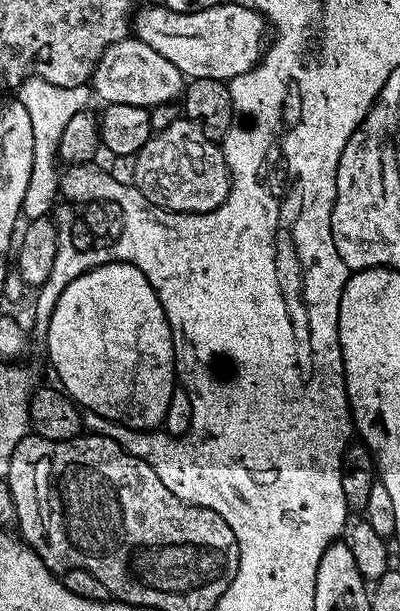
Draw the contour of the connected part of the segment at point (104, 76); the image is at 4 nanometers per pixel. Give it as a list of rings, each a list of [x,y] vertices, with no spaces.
[[[135,36],[113,42],[110,48],[106,48],[98,60],[90,83],[95,97],[101,98],[101,103],[134,104],[149,108],[177,101],[183,95],[185,85],[184,75],[178,72],[178,68],[174,68],[174,64],[170,64],[170,60],[166,60],[166,56],[154,52],[150,44]]]

